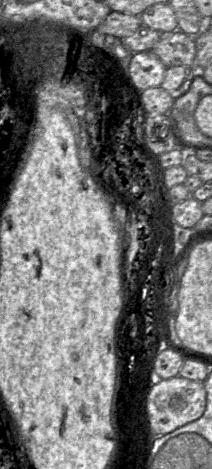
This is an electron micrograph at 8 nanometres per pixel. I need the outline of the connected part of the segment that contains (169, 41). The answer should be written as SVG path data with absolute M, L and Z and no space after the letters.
M180 30L161 33L160 40L151 51L166 67L190 66L196 54L194 37Z

